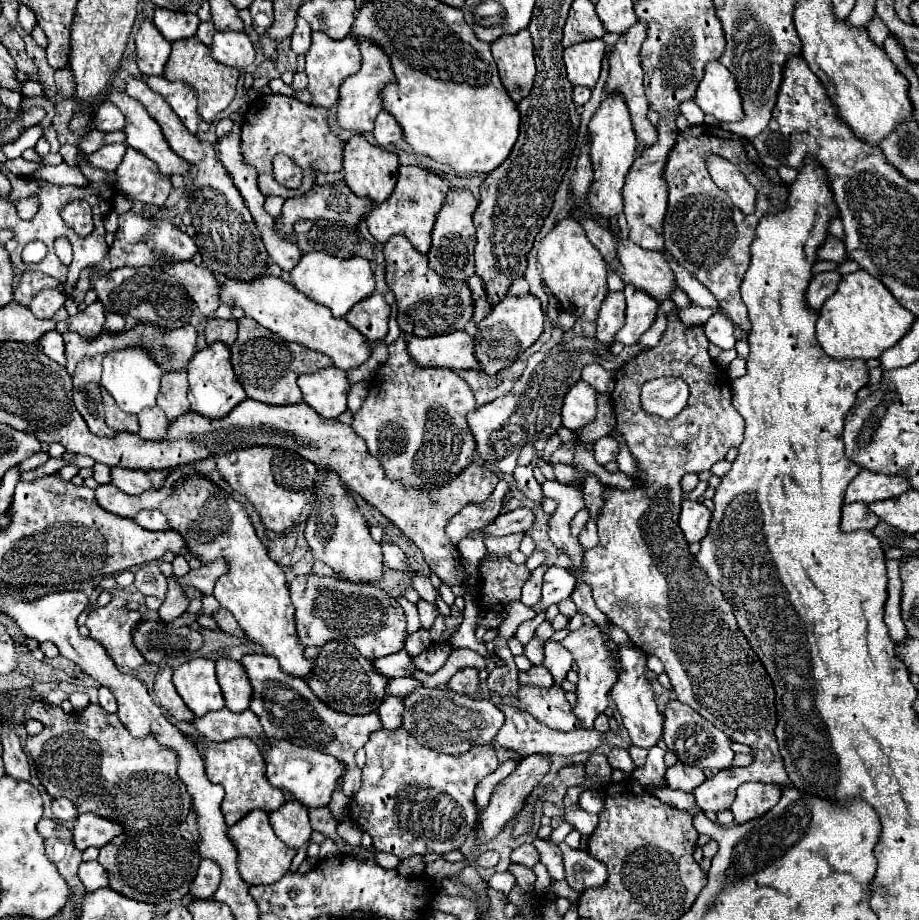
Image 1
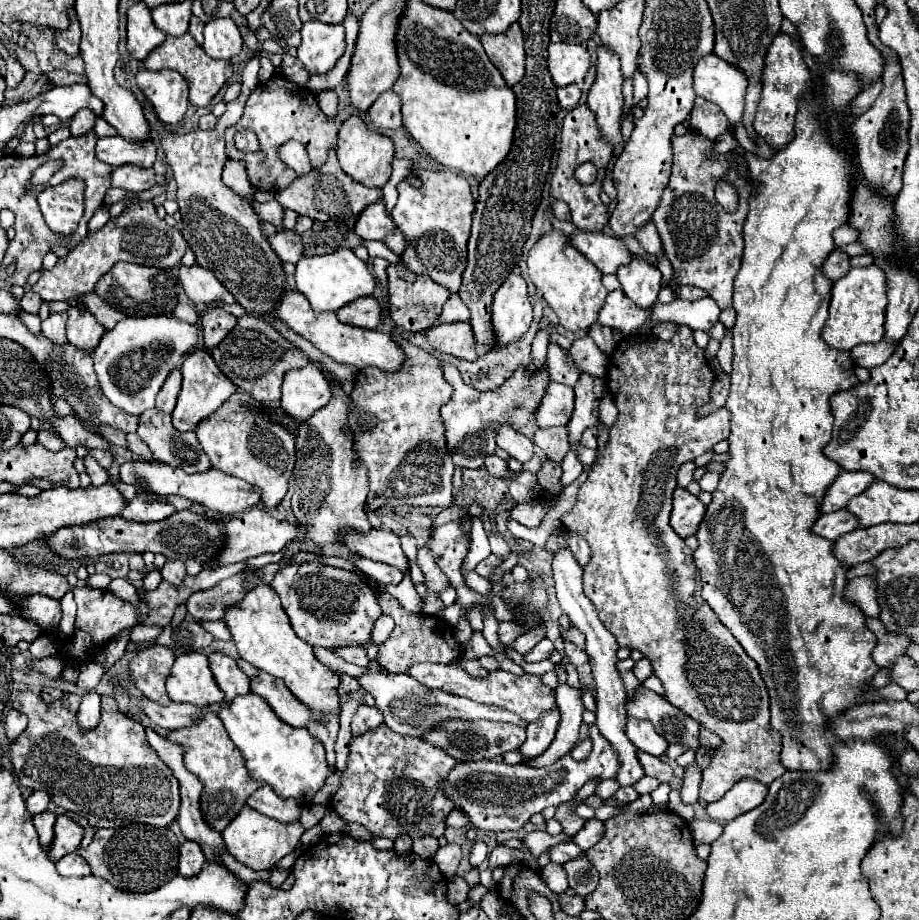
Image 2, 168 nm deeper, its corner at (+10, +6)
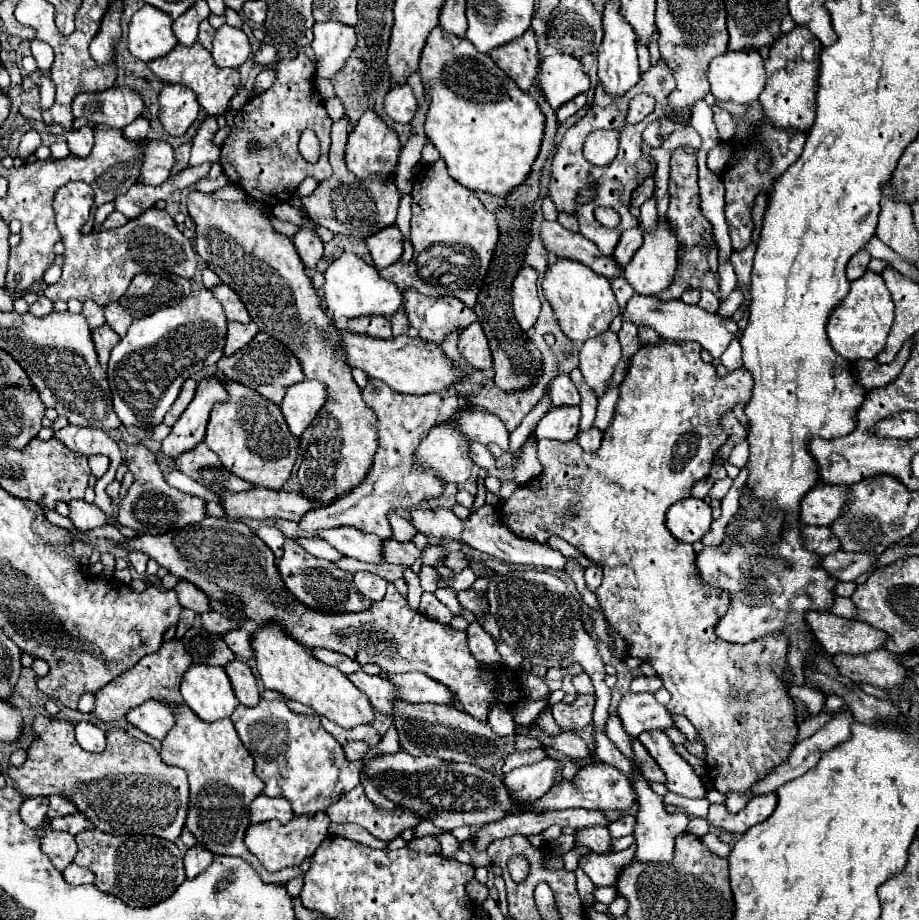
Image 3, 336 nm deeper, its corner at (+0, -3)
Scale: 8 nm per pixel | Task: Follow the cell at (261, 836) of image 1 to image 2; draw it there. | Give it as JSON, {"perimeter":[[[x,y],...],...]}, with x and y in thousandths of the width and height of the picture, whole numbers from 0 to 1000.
{"perimeter":[[[264,877],[262,884],[249,895],[249,899],[240,908],[243,908],[243,914],[251,929],[256,929],[269,942],[273,942],[277,947],[286,947],[286,945],[295,945],[304,934],[314,929],[325,918],[330,903],[332,901],[325,892],[310,897],[310,895],[301,895],[299,890],[293,890],[293,888],[275,882],[273,877]]]}

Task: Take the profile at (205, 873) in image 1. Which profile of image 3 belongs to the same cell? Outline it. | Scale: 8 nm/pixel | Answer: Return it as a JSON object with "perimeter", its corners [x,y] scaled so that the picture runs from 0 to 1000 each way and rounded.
{"perimeter":[[[210,920],[203,924],[201,928],[201,948],[203,948],[203,954],[212,954],[217,952],[221,946],[225,946],[232,937],[232,928],[225,926],[225,922],[221,920]]]}

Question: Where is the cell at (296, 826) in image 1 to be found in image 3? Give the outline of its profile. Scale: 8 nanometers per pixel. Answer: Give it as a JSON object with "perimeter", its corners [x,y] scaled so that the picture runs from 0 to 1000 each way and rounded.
{"perimeter":[[[284,863],[275,870],[271,878],[273,896],[291,893],[291,891],[304,891],[306,896],[312,896],[317,893],[317,889],[321,889],[321,885],[317,883],[317,874],[312,874],[312,870],[308,867],[293,867]]]}

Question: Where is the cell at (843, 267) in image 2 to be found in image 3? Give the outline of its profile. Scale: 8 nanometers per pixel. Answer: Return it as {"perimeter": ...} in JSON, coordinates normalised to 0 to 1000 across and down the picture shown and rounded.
{"perimeter":[[[941,272],[933,274],[933,276],[924,283],[924,287],[922,287],[922,304],[928,307],[928,304],[933,304],[935,300],[939,300],[941,293],[943,293],[946,283],[948,283],[948,278],[946,278]]]}

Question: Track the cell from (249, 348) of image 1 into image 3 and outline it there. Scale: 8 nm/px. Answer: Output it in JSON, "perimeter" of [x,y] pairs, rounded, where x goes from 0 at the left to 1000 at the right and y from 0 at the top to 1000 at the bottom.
{"perimeter":[[[282,361],[269,376],[264,376],[262,380],[258,380],[256,385],[243,387],[236,393],[236,400],[238,400],[238,404],[245,411],[249,411],[254,415],[260,415],[260,417],[264,417],[264,420],[282,426],[284,430],[288,430],[297,439],[306,439],[306,435],[310,430],[310,424],[317,417],[328,415],[332,411],[332,407],[328,402],[328,396],[321,389],[321,385],[310,374],[306,374],[304,370],[291,365],[288,361]]]}

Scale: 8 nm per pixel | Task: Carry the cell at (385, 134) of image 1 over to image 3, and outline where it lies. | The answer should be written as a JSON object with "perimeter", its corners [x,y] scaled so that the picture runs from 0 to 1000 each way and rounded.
{"perimeter":[[[443,91],[439,96],[425,96],[419,107],[419,122],[432,135],[445,135],[449,130],[454,122],[454,109]]]}

